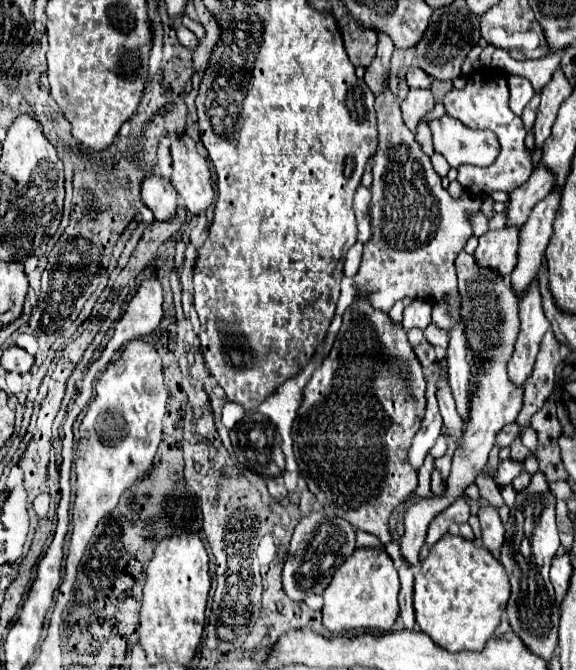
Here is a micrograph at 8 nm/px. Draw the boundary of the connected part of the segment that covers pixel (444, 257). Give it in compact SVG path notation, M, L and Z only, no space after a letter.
M390 88L376 96L376 116L378 150L374 154L374 182L370 188L372 238L364 244L356 288L366 292L370 304L384 312L402 298L452 302L458 296L454 260L474 234L470 216L480 212L482 198L470 196L470 192L462 192L460 198L450 196L414 132L406 128Z

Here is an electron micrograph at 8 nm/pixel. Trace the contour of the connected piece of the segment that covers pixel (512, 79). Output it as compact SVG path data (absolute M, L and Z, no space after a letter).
M508 76L508 88L510 88L510 110L520 116L524 106L534 96L532 84L522 76Z

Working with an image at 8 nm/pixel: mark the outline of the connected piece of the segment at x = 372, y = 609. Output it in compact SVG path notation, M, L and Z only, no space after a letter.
M358 548L324 590L322 624L332 634L344 634L354 628L378 628L380 632L388 632L398 618L398 594L400 580L390 556L378 548Z

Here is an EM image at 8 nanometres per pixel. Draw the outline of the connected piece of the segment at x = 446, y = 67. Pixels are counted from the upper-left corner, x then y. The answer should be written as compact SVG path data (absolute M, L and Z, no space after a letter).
M452 2L448 6L436 8L432 20L416 46L416 56L420 68L436 80L454 80L460 76L460 66L474 44L480 40L478 18L468 10L466 2Z

